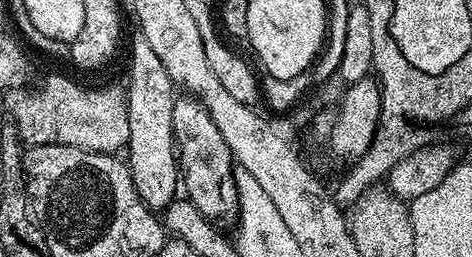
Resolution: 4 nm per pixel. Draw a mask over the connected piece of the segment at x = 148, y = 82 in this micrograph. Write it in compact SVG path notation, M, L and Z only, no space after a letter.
M135 35L130 44L130 88L125 89L128 106L128 167L134 183L136 194L145 202L151 212L161 213L179 195L180 161L176 151L174 127L172 126L172 106L176 99L176 85L168 70L164 70L164 62L156 55L156 50L148 46L148 38Z

